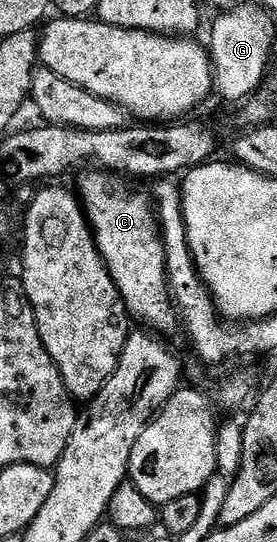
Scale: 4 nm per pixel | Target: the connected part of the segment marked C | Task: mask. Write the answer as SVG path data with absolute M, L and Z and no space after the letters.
M89 170L81 180L79 199L85 210L85 218L93 229L93 240L99 254L119 290L125 303L125 310L138 325L144 326L154 334L169 338L173 331L178 331L179 317L177 305L173 303L169 292L169 275L165 265L165 241L161 238L161 226L157 219L154 201L145 192L132 192L120 175L104 170Z

